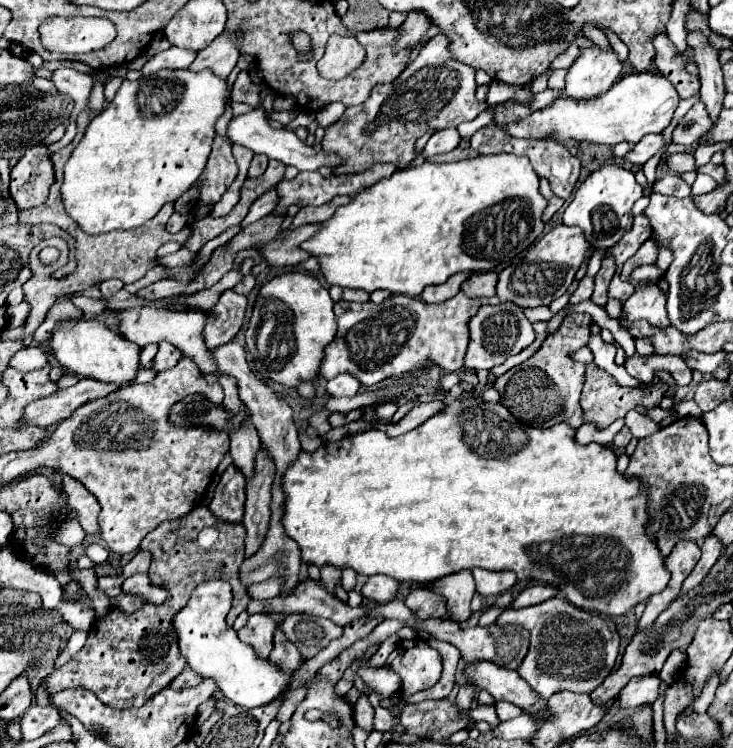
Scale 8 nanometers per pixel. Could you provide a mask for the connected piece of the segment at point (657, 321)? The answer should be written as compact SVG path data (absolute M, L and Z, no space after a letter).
M657 284L635 290L633 296L623 304L621 316L617 320L623 330L629 330L629 324L633 324L641 318L649 320L655 326L669 324L667 310L665 310L665 294L659 292Z

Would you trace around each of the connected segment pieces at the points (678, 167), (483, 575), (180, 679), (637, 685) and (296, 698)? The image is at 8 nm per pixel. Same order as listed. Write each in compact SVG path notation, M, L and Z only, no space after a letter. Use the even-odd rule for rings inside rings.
M677 152L667 158L667 164L677 174L689 172L689 170L695 170L695 156L691 152Z
M473 568L471 574L475 578L477 592L483 596L497 596L515 586L513 572L487 572L483 568Z
M185 668L169 686L173 688L173 690L181 690L181 688L189 688L189 686L197 686L197 684L201 684L201 676L197 674L197 672L193 672L193 670L189 670L189 668Z
M655 674L631 678L629 684L623 688L623 692L619 692L619 696L617 696L619 708L627 710L627 708L635 708L635 706L641 706L641 704L655 702L659 682L661 680Z
M299 686L299 688L291 690L291 692L283 698L283 704L281 704L281 708L279 708L277 720L281 720L281 722L289 720L289 718L293 716L295 708L299 706L299 702L301 702L305 696L307 696L307 686Z

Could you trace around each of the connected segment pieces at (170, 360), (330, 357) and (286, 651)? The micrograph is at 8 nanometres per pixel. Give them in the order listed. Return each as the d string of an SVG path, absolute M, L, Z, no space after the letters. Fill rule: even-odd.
M161 342L159 344L159 350L153 358L153 370L165 370L165 368L173 368L177 364L177 360L181 358L181 352L179 348L175 348L173 344L167 344L167 342Z
M463 292L443 304L423 304L419 298L399 294L389 296L381 304L341 300L333 308L337 316L337 334L335 340L323 350L325 356L319 376L331 380L339 374L351 374L363 386L373 386L385 378L397 378L425 368L427 364L437 364L445 368L445 372L457 372L463 368L463 356L469 342L467 320L479 310L479 306L499 303L496 295L467 298Z
M277 630L275 640L273 640L273 652L271 652L269 660L275 660L275 664L283 664L283 668L295 668L295 664L299 664L299 660L303 660L303 658L301 658L297 646L293 646L289 640L285 640L285 636Z

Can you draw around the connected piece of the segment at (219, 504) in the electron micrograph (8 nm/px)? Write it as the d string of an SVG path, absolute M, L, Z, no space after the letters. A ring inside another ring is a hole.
M231 464L223 472L223 476L215 488L213 500L209 502L209 510L219 520L239 524L243 520L243 506L245 506L245 478Z

